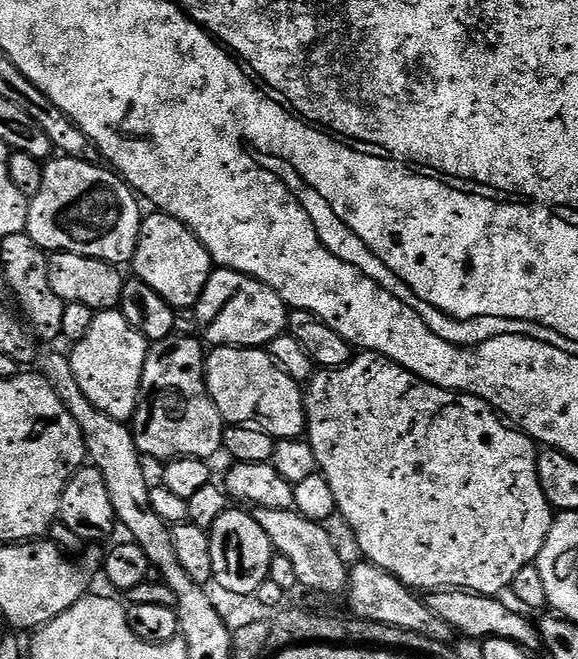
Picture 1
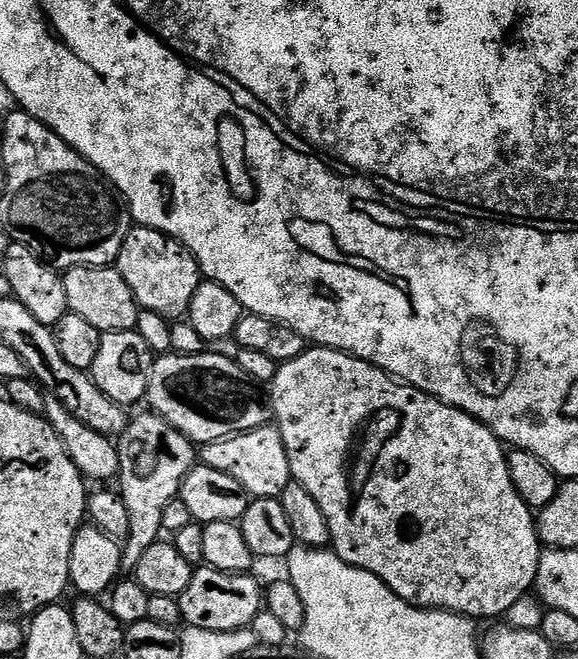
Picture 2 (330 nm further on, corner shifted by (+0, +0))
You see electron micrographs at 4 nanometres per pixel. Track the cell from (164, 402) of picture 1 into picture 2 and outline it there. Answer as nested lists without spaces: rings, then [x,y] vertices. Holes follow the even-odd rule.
[[[155,414],[140,416],[129,423],[125,432],[118,437],[120,450],[120,475],[118,491],[126,502],[130,513],[130,534],[120,553],[120,571],[135,573],[142,554],[150,550],[161,539],[162,510],[170,506],[172,500],[180,495],[180,487],[198,464],[198,448],[193,441],[180,433],[163,418]]]

